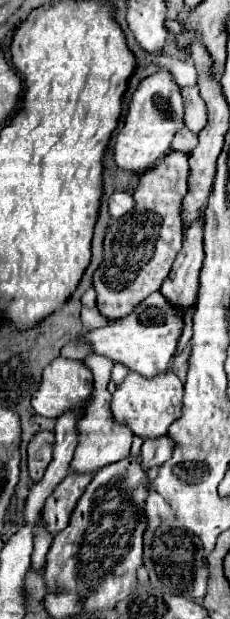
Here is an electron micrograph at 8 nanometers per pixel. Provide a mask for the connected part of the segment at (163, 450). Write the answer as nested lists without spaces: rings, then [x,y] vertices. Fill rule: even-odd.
[[[164,436],[164,438],[158,438],[158,440],[144,442],[138,460],[144,466],[144,470],[148,470],[152,466],[164,464],[170,456],[172,456],[172,442],[168,442],[168,438]]]

